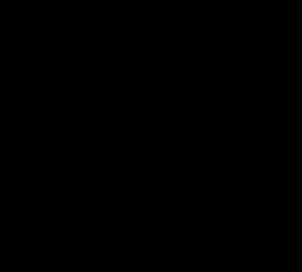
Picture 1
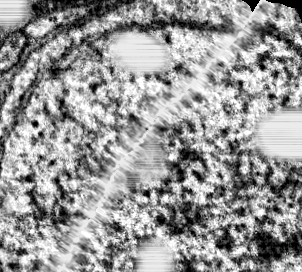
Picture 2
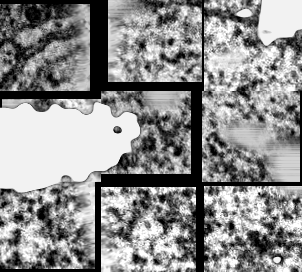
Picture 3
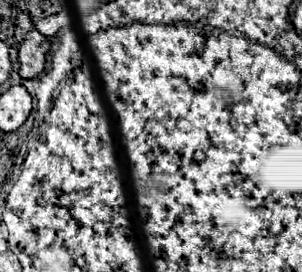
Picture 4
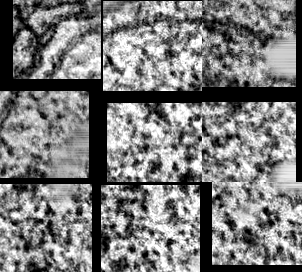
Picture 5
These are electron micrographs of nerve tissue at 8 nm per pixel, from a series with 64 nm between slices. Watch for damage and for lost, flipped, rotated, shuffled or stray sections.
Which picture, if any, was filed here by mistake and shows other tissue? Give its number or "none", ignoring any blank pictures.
none

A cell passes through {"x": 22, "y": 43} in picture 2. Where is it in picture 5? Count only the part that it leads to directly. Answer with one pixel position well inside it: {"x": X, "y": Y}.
{"x": 22, "y": 53}

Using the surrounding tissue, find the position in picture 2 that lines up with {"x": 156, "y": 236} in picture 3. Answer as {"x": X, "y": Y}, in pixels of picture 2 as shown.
{"x": 166, "y": 233}

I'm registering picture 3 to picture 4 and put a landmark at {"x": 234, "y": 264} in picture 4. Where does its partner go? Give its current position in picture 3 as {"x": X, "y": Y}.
{"x": 252, "y": 256}

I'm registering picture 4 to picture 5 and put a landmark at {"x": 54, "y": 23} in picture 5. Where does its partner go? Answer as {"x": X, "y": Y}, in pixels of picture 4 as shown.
{"x": 63, "y": 30}

